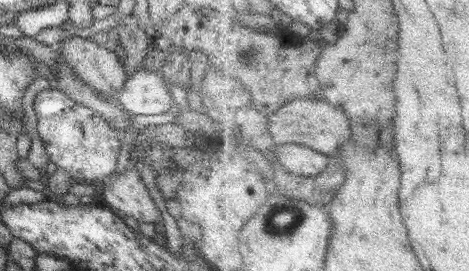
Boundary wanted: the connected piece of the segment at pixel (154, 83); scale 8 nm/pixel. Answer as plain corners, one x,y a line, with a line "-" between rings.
138,68
126,79
115,102
134,117
140,114
164,114
174,102
168,87
164,85
165,79
160,72

